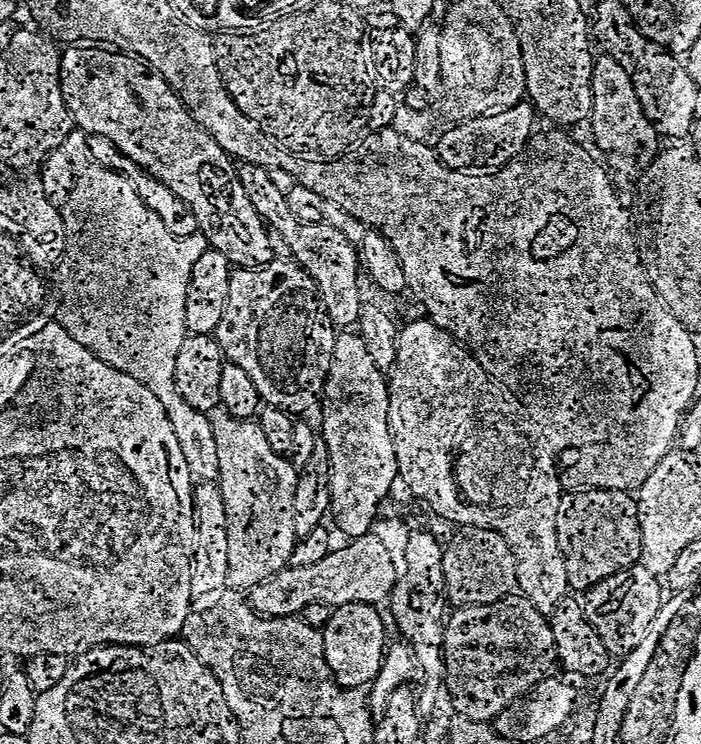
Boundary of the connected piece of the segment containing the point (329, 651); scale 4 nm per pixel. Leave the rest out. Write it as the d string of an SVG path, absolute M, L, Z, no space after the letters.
M347 604L336 609L334 618L323 630L324 657L328 663L328 669L332 672L332 679L341 688L367 689L378 678L378 674L384 665L384 654L390 643L390 637L384 633L384 620L380 617L381 609L371 604Z

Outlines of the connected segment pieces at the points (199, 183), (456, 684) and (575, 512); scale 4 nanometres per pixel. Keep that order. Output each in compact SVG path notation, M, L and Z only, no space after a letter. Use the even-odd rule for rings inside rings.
M72 46L67 50L69 52L65 51L60 57L60 85L62 86L64 104L68 108L71 123L75 125L79 131L88 136L108 138L118 150L122 150L122 154L126 154L126 158L130 158L130 162L142 166L142 170L146 170L154 178L158 178L158 182L170 186L170 190L174 190L174 194L178 194L178 198L182 198L182 202L186 202L190 206L190 210L196 219L199 235L207 238L211 251L226 254L226 258L236 268L265 268L265 266L272 263L274 257L270 250L270 238L268 237L269 227L258 214L258 210L254 210L254 202L250 202L250 194L246 194L246 190L240 181L237 165L234 163L232 157L226 154L226 150L222 150L222 146L218 146L218 142L214 142L214 138L211 134L192 117L192 112L180 100L180 93L175 92L172 87L162 79L159 72L149 68L143 60L123 50L113 50L108 46Z
M513 594L507 600L499 600L493 604L474 604L471 606L460 606L455 609L456 613L447 617L444 626L444 670L446 673L446 692L452 695L452 704L456 707L456 712L460 716L465 716L468 720L473 720L476 724L484 724L495 721L498 714L502 714L502 710L506 710L506 706L510 706L510 702L514 702L518 698L528 695L541 680L545 679L547 670L551 664L554 664L554 634L549 617L544 616L534 607L529 600L524 599L519 594Z
M601 488L572 490L561 495L558 506L558 522L554 531L558 534L558 546L562 546L562 554L566 558L566 578L569 589L573 593L587 593L588 589L606 582L606 578L627 568L632 568L640 562L642 530L636 502L635 495L614 490L602 490Z

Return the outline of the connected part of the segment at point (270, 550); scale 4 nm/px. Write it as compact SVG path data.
M216 408L208 413L208 421L214 430L214 443L218 445L219 486L226 502L226 522L230 534L230 574L228 583L236 590L251 590L262 582L274 578L292 563L296 549L297 534L294 530L294 490L298 470L291 459L274 454L266 434L262 434L256 420L239 420L225 408Z

